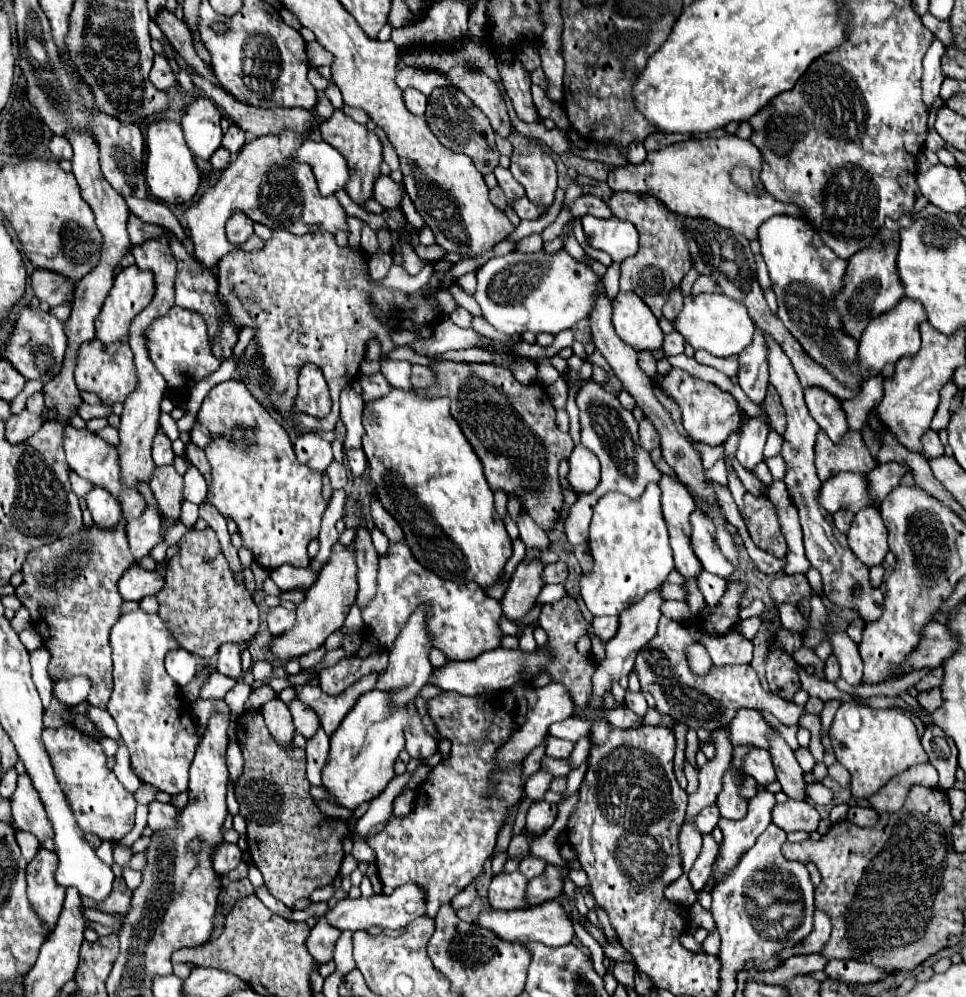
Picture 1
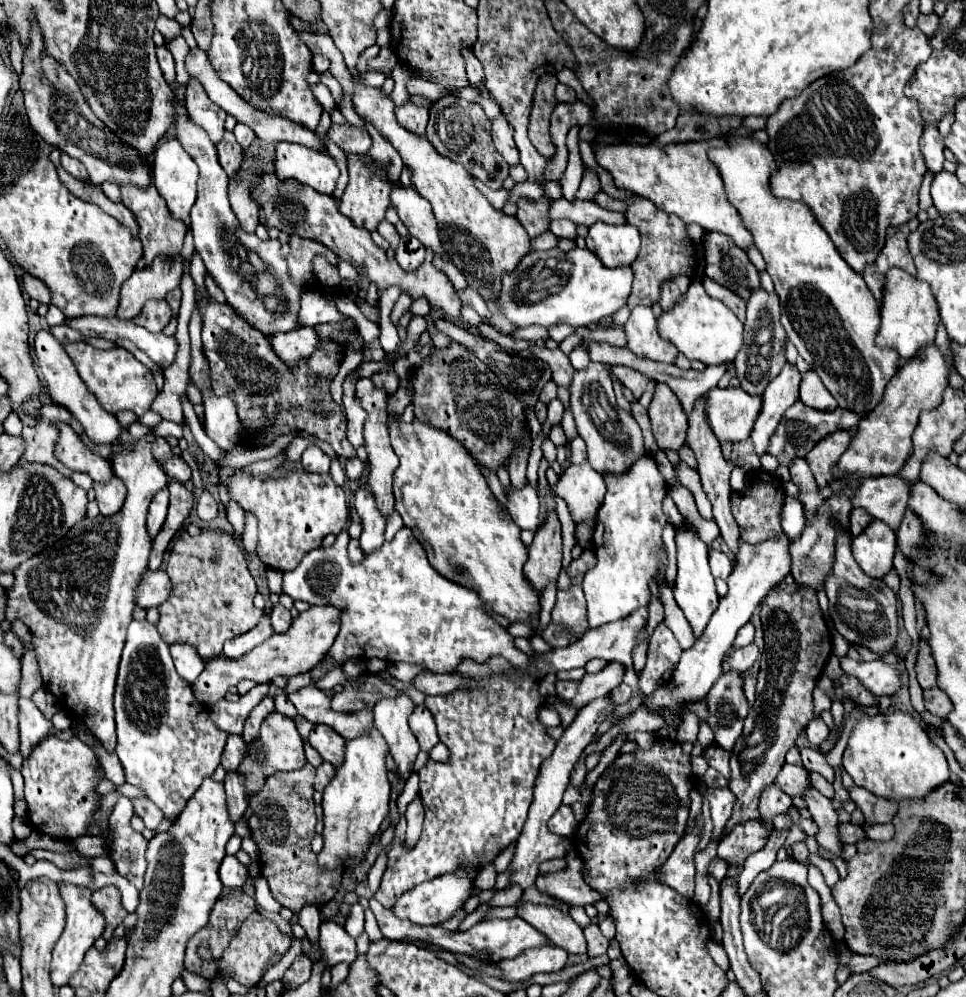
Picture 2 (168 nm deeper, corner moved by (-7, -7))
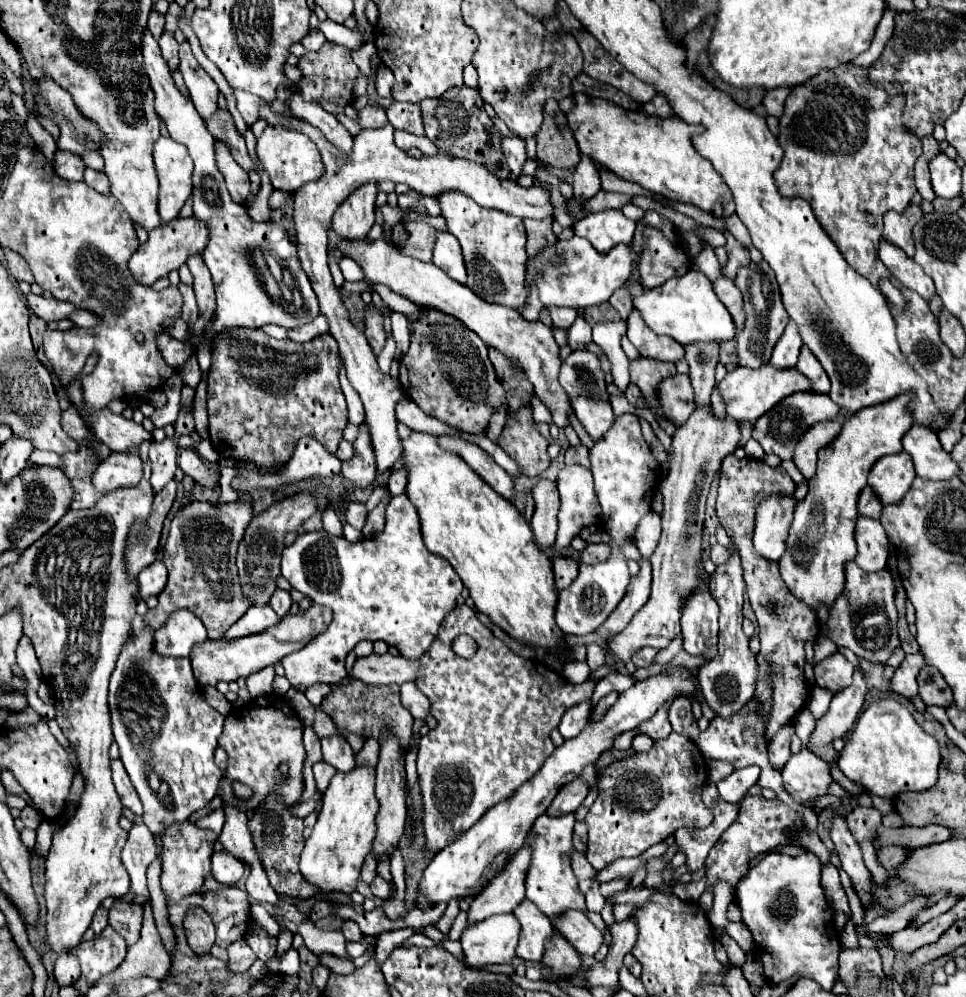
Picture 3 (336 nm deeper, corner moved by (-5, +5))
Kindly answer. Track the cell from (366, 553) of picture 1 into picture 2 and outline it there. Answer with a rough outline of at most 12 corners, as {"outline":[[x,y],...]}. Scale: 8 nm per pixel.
{"outline":[[366,485],[356,489],[364,555],[384,543],[384,521]]}

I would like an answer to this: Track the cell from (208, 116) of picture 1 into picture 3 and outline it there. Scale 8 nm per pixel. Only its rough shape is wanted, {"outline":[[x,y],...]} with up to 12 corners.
{"outline":[[186,41],[180,73],[202,119],[218,109],[218,87]]}

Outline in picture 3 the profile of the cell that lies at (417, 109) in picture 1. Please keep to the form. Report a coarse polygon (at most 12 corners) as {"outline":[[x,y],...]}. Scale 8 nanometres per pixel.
{"outline":[[392,103],[386,109],[394,129],[424,135],[418,105]]}

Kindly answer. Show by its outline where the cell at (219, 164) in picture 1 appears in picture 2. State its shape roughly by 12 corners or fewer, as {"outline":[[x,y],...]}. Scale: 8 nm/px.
{"outline":[[230,131],[216,145],[228,177],[236,175],[244,159],[242,147]]}

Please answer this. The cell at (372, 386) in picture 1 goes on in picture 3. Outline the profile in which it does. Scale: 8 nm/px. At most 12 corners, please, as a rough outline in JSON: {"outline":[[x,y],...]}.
{"outline":[[372,305],[364,309],[364,333],[380,355],[386,343],[382,315]]}

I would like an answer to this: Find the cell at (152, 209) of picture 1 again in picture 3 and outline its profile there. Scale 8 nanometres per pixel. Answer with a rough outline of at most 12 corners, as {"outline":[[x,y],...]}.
{"outline":[[80,153],[80,159],[90,169],[102,169],[104,159],[100,153]]}

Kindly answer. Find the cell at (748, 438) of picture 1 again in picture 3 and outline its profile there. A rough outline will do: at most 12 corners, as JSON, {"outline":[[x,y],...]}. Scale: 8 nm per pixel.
{"outline":[[788,321],[770,363],[778,369],[794,367],[802,339],[798,325]]}

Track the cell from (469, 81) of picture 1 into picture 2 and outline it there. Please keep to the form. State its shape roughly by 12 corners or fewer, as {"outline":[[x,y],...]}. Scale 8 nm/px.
{"outline":[[504,115],[492,121],[496,151],[518,163],[518,149],[512,139],[514,129]]}

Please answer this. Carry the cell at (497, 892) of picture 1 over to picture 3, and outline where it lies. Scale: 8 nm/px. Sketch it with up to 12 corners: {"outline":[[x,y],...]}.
{"outline":[[580,911],[554,925],[582,955],[602,945],[602,931]]}

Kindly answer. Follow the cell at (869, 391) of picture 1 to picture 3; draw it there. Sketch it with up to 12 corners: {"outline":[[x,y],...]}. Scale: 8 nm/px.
{"outline":[[794,393],[752,431],[764,453],[792,459],[798,437],[840,407],[820,393]]}

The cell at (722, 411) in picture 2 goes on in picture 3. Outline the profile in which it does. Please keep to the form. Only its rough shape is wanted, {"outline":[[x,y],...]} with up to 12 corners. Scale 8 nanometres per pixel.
{"outline":[[736,367],[718,389],[726,413],[754,421],[790,393],[810,393],[796,369]]}

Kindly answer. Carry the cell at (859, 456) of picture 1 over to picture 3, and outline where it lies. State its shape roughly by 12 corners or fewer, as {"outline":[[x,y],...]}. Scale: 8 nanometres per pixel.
{"outline":[[838,421],[812,425],[794,449],[794,463],[806,479],[816,473],[818,449],[840,433]]}

